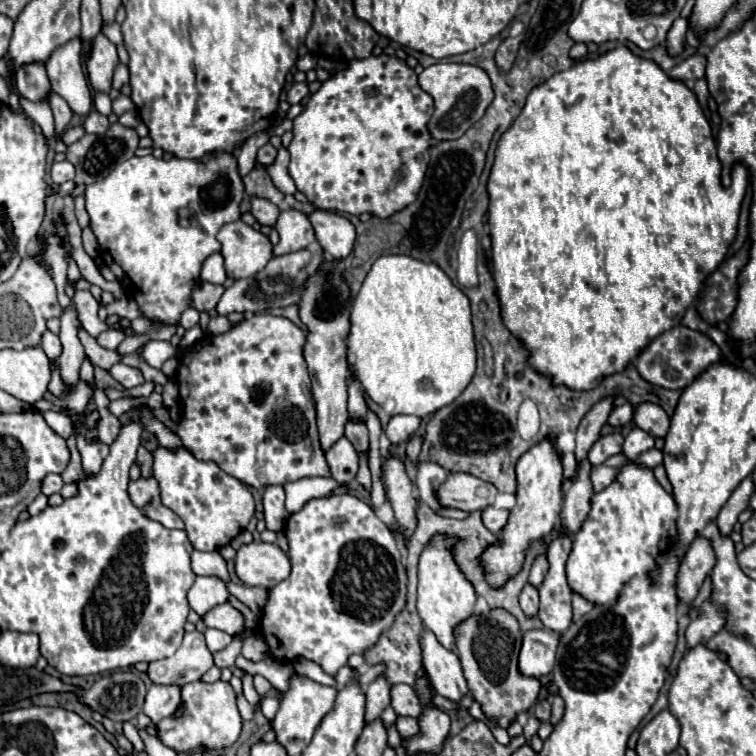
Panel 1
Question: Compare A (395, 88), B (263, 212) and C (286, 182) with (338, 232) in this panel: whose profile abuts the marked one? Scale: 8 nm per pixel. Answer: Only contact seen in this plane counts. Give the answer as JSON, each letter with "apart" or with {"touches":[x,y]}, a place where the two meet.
{"A":{"touches":[332,211]},"B":"apart","C":"apart"}

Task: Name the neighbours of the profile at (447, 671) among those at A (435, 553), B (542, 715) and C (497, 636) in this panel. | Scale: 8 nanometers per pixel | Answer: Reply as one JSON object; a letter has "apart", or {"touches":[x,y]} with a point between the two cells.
{"A":{"touches":[437,638]},"B":"apart","C":{"touches":[462,672]}}

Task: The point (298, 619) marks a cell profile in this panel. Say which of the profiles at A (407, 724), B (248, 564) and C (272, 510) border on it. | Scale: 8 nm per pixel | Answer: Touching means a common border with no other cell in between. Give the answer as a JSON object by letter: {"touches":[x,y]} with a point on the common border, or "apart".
{"A":"apart","B":{"touches":[287,577]},"C":{"touches":[285,522]}}

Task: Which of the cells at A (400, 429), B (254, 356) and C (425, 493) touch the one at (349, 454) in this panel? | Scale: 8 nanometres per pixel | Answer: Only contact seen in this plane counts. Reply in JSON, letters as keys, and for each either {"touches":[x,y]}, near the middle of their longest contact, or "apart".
{"A":"apart","B":{"touches":[327,464]},"C":"apart"}

